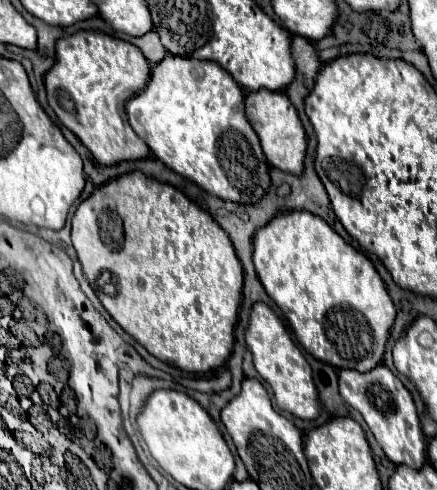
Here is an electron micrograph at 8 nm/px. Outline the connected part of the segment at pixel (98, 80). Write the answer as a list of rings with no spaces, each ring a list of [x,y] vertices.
[[[80,30],[72,36],[64,36],[56,42],[56,62],[46,72],[44,84],[46,84],[48,104],[54,110],[54,114],[58,116],[58,120],[80,138],[80,142],[92,152],[92,156],[96,158],[98,164],[112,166],[116,162],[142,160],[142,158],[150,156],[150,148],[144,144],[144,140],[140,140],[136,136],[136,132],[132,130],[132,126],[126,118],[126,112],[124,112],[126,100],[130,96],[138,94],[146,86],[148,76],[150,76],[150,64],[134,44],[114,38],[114,36],[108,36],[104,32]]]

